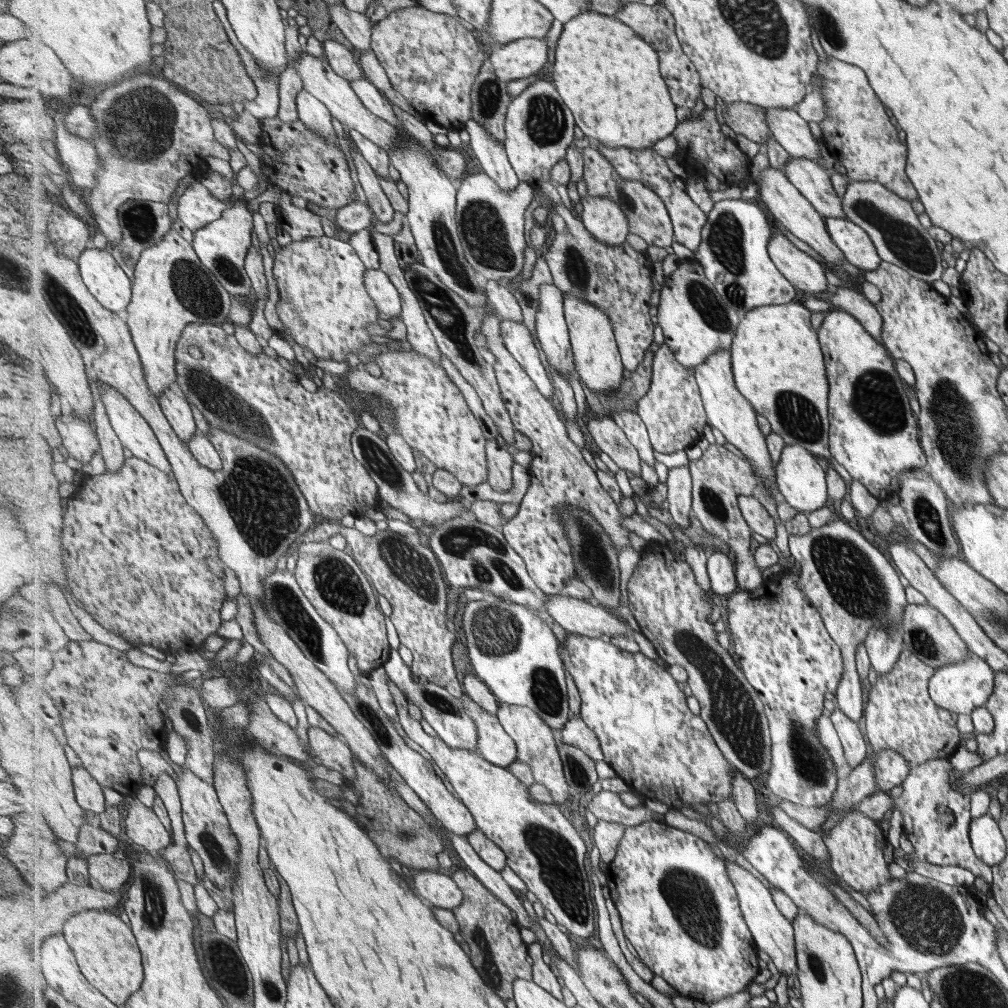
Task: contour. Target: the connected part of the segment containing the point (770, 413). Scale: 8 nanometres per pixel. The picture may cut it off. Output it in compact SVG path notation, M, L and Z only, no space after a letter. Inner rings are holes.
M787 303L754 308L743 314L741 323L737 325L737 337L731 347L735 384L758 414L769 419L773 433L780 434L788 445L802 446L816 456L825 458L828 465L837 470L839 476L850 486L853 478L832 457L830 451L830 384L819 334L811 327L811 313L801 303Z

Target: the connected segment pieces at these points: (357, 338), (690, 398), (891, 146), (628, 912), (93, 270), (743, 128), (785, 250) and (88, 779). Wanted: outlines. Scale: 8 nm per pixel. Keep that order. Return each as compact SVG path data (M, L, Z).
M309 237L302 241L292 241L281 247L274 256L273 276L279 292L276 312L293 341L317 358L339 362L347 361L349 354L357 355L365 344L373 343L367 326L379 322L381 312L366 285L367 265L349 242L337 237Z
M665 343L660 345L654 357L651 389L637 404L638 413L647 423L654 449L663 454L673 454L697 444L709 423L695 367L685 368Z
M822 53L820 63L819 63L819 70L817 72L817 75L821 75L824 80L822 80L822 89L824 90L824 95L827 101L828 106L828 115L827 119L823 121L823 123L820 124L820 128L823 132L823 138L821 139L823 142L825 142L829 152L832 153L833 156L838 158L840 162L845 166L846 168L846 174L851 180L859 181L859 182L865 182L865 181L875 181L879 184L882 184L887 190L890 190L893 192L893 194L896 194L899 196L899 198L902 198L906 201L915 200L918 198L918 193L914 189L914 186L911 184L911 181L907 178L906 175L906 156L905 156L905 144L897 138L897 128L889 122L889 118L887 118L887 114L885 114L885 108L883 108L883 103L877 98L877 95L875 94L875 89L871 86L869 77L867 76L867 73L863 68L855 66L854 64L849 64L847 62L843 62L843 60L839 60L838 58L835 58L833 56L828 56L824 53Z
M651 821L642 823L639 826L627 827L623 840L619 843L616 859L607 867L605 876L608 878L608 886L611 890L611 898L620 914L621 923L623 924L623 932L631 945L636 950L642 961L657 976L662 976L672 987L675 987L679 994L689 999L702 999L705 1003L719 1002L723 998L729 998L733 994L743 992L745 988L753 982L753 978L759 974L761 966L759 966L759 956L757 956L756 941L753 940L752 930L746 921L742 909L741 901L737 889L731 882L729 874L727 874L727 866L723 862L723 857L718 853L709 842L705 842L703 838L677 830L673 826L668 826L664 822Z
M109 248L85 249L78 258L84 283L93 296L113 312L123 314L132 301L134 281Z
M716 97L715 106L725 119L725 124L747 139L760 145L774 138L767 122L766 108L748 102L727 103L720 97Z
M783 232L772 236L769 241L769 254L791 284L805 294L806 292L819 294L829 289L824 264L797 248Z
M83 766L74 768L76 800L82 808L96 814L105 812L105 794L100 782Z

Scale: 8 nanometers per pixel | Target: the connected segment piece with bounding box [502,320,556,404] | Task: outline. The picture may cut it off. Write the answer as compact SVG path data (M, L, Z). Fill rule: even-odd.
M503 320L502 328L505 347L521 364L521 367L529 373L539 388L539 392L552 404L553 394L556 394L554 384L549 380L549 374L543 366L541 350L535 344L533 332L525 324L513 322L513 320Z

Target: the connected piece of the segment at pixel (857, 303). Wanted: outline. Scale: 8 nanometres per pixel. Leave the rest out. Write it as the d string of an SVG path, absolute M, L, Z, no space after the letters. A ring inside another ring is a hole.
M836 287L836 292L828 301L833 309L841 309L850 312L860 324L879 342L881 333L881 315L875 305L869 302L860 290L849 287Z

